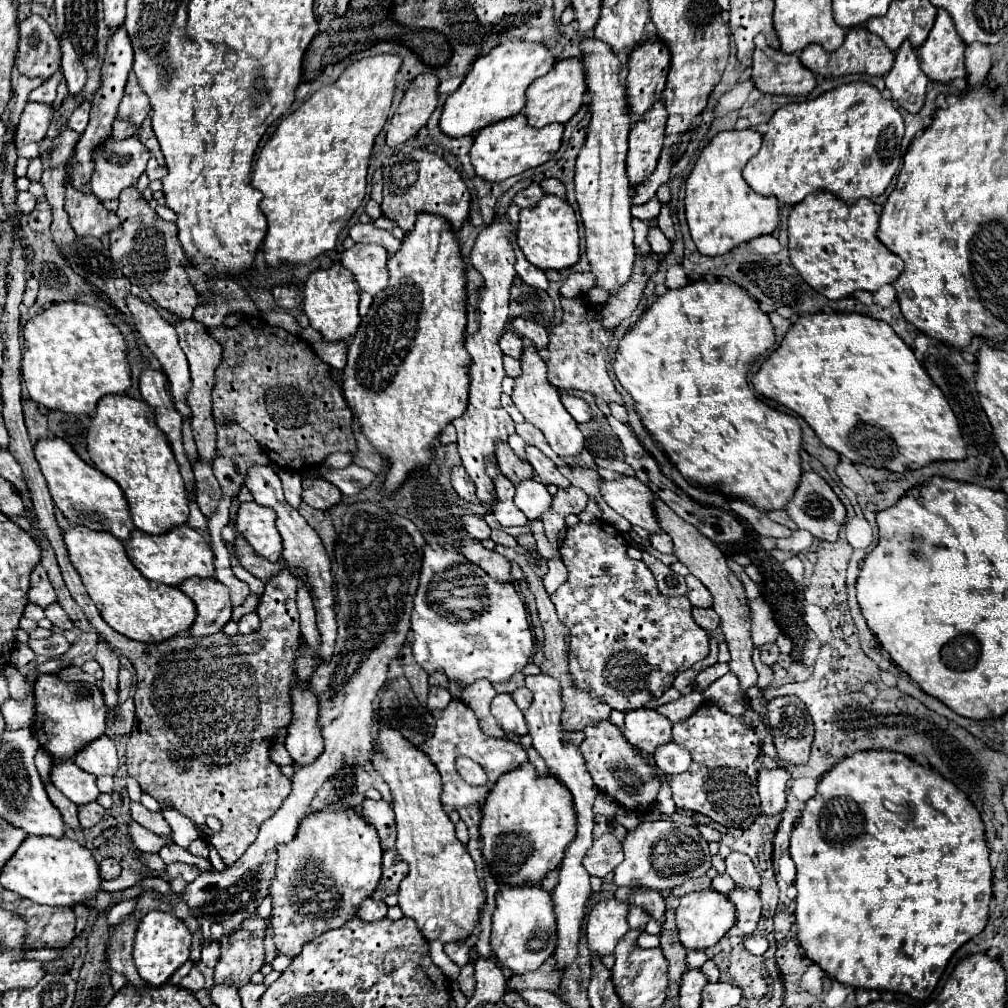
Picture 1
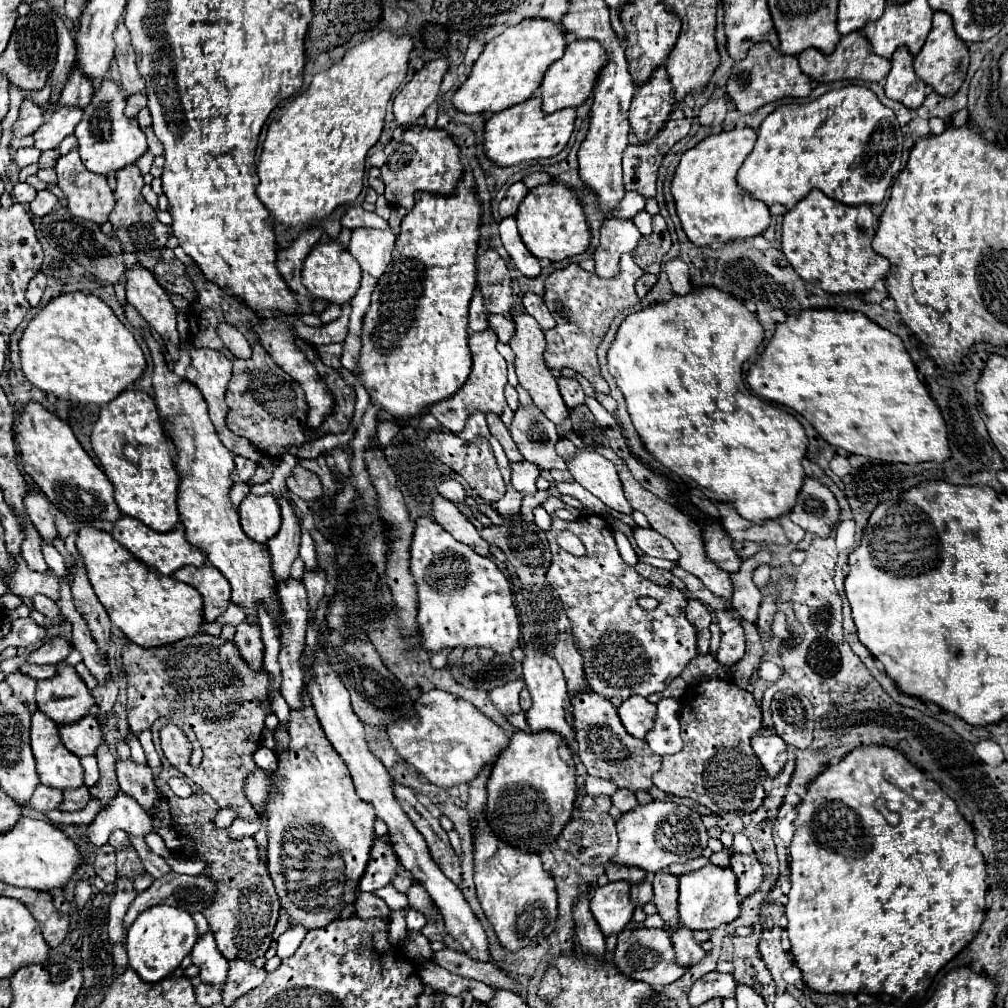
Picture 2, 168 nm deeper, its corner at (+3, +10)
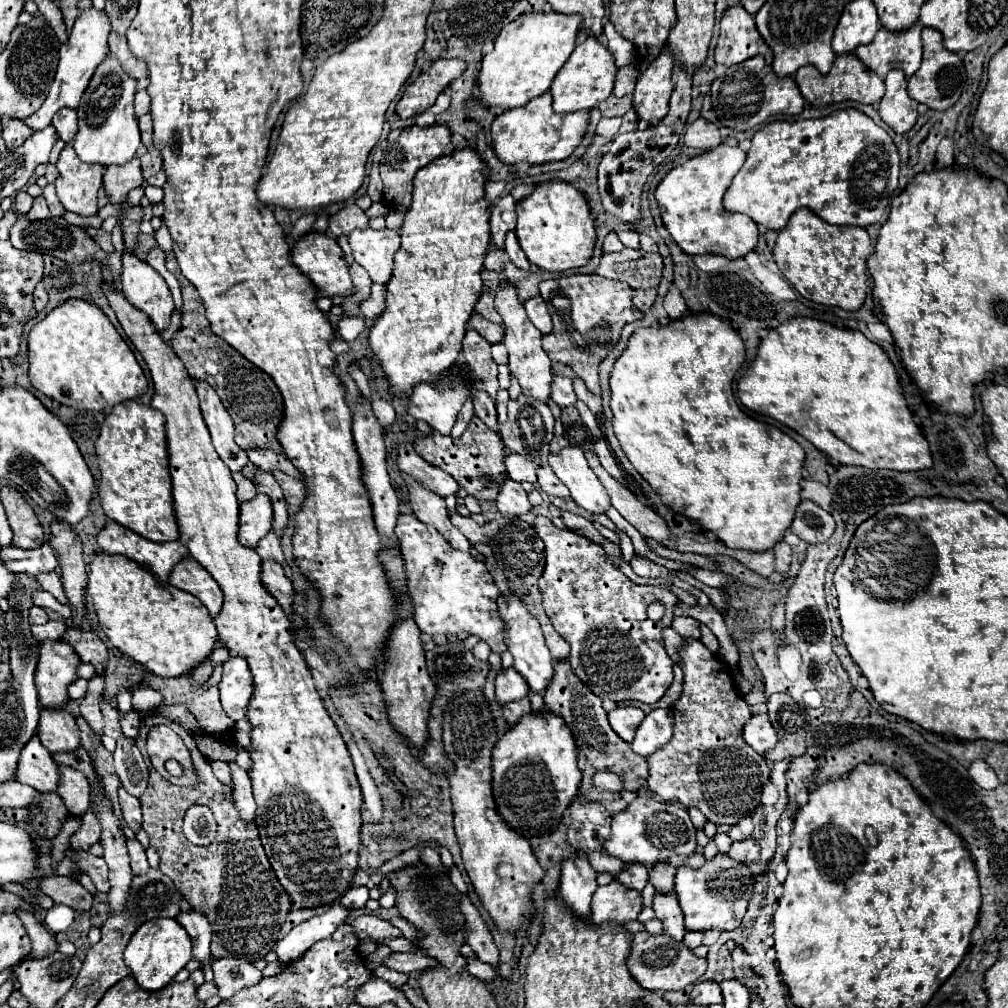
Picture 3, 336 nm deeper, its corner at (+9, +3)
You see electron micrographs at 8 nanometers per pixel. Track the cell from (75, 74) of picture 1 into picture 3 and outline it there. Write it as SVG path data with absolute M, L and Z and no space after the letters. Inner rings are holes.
M62 108L54 114L52 118L52 126L56 128L60 140L64 142L70 142L76 134L76 126L78 126L78 116L76 116L76 110L72 108Z

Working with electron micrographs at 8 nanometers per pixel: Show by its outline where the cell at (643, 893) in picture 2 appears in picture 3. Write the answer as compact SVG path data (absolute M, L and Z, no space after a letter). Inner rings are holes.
M624 866L624 870L616 876L618 882L622 882L626 888L642 892L648 882L648 870L644 866Z

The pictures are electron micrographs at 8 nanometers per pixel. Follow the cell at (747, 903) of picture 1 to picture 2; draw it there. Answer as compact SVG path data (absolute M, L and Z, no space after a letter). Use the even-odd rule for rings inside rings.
M734 853L730 865L738 877L738 893L742 897L756 893L762 883L762 865L760 865L756 853L752 853L752 855Z

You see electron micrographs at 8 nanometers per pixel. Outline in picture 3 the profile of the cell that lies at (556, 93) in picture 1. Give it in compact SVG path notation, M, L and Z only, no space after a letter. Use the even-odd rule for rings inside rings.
M588 36L582 44L576 44L574 52L570 54L568 62L560 68L556 74L550 94L552 94L552 110L560 112L576 112L576 110L590 110L598 102L606 100L612 94L614 88L614 76L616 76L616 66L610 50L596 38Z

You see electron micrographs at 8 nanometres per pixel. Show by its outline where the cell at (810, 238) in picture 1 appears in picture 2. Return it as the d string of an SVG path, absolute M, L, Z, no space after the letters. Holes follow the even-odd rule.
M814 189L784 215L782 253L804 281L818 283L826 293L866 293L890 271L888 259L876 255L870 245L876 227L870 207L848 207Z

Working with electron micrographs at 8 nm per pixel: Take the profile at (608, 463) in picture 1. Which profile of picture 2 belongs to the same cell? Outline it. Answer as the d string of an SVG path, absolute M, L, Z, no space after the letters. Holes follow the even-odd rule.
M597 447L597 451L600 455L604 455L608 461L612 461L612 463L618 467L618 477L622 479L622 489L624 489L624 495L626 495L628 503L632 505L632 509L644 513L646 519L648 519L648 523L650 523L650 527L652 527L654 531L658 531L660 535L664 535L666 539L670 539L672 545L678 549L678 553L682 555L680 561L678 561L678 565L680 565L682 569L686 569L688 573L696 575L696 577L698 577L712 593L716 593L716 595L720 595L722 599L726 599L726 601L732 603L732 583L730 583L730 573L718 569L712 561L706 559L706 553L704 553L704 541L702 541L700 527L698 527L688 515L684 515L682 511L678 511L676 507L672 507L670 503L658 499L658 497L652 495L650 491L646 491L646 489L630 475L628 467L622 463L622 459L618 459L618 455L616 455L610 447Z

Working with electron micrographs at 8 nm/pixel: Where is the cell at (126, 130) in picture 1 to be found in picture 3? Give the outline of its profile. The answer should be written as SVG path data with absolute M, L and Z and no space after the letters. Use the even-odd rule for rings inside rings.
M140 88L134 96L134 112L136 116L142 116L142 114L148 114L148 106L150 106L150 98L148 98L148 92L144 88Z

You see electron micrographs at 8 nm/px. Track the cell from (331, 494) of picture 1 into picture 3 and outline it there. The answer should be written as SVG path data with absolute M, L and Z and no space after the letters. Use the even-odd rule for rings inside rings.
M274 470L272 474L274 474L276 482L280 484L286 502L288 502L290 506L294 506L294 508L302 506L304 500L306 500L306 494L308 494L308 492L306 492L306 484L304 484L302 480L298 480L298 478L292 478L292 476L280 472L280 470Z

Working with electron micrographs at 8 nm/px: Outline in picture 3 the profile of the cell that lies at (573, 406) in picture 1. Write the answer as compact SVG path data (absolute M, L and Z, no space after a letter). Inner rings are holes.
M554 376L552 378L552 394L550 394L550 398L560 408L574 406L576 404L576 394L574 394L574 388L572 388L572 380L564 378L564 376Z

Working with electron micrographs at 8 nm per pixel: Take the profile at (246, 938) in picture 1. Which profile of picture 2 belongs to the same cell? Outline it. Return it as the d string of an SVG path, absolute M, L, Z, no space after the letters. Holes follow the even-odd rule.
M156 747L156 751L162 761L162 771L154 777L158 789L158 807L154 807L154 811L148 811L154 831L164 839L166 847L172 853L180 853L192 861L206 863L206 869L202 873L214 875L214 879L218 879L218 895L214 897L214 903L204 911L204 917L214 931L220 953L226 959L262 957L272 943L272 933L282 907L274 891L268 867L260 859L254 835L232 839L228 829L218 829L214 825L214 817L220 807L196 785L192 785L192 795L186 799L174 795L168 787L168 779L180 777L180 773L168 763L160 747Z

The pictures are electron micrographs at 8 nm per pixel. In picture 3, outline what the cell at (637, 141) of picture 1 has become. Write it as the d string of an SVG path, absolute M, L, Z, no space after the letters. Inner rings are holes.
M664 50L644 74L640 74L634 88L634 110L644 124L658 124L668 112L668 100L672 94L672 68L674 62Z

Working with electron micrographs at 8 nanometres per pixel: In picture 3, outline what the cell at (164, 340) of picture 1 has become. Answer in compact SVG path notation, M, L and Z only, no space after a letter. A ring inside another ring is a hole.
M128 252L122 256L122 294L132 306L148 314L158 332L164 332L174 312L172 294L152 266Z

